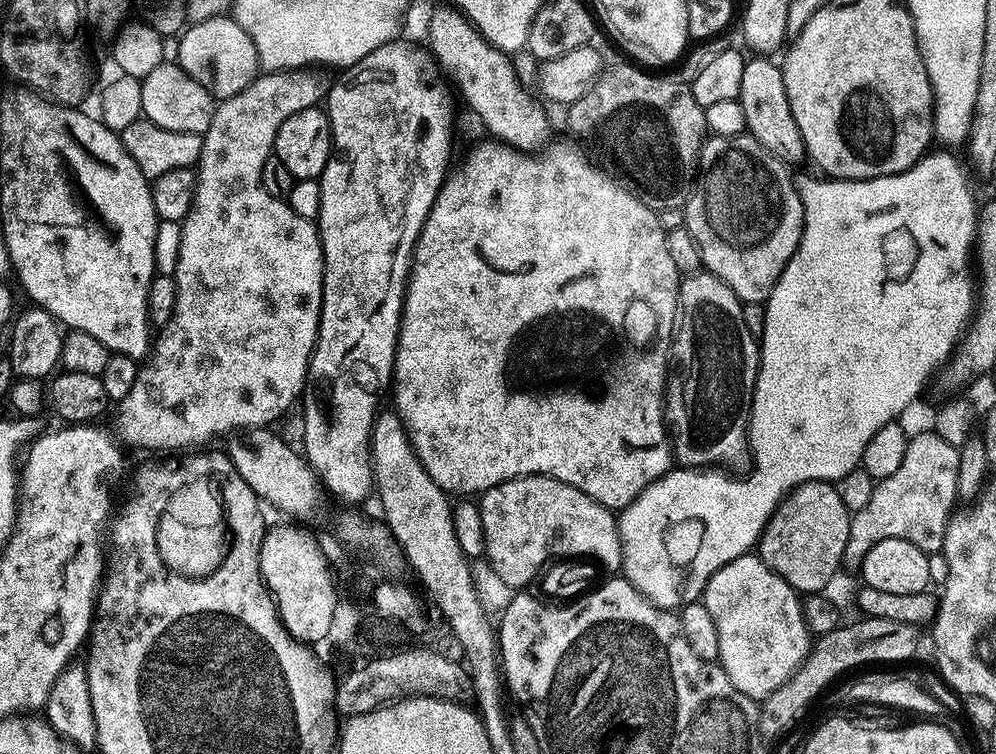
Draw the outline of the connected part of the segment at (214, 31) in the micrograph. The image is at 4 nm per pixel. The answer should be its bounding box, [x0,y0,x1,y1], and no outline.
[177,15,261,100]

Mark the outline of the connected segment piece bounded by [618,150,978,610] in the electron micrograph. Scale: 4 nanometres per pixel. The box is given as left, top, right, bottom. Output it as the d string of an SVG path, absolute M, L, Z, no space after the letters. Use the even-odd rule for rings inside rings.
M929 151L921 156L918 163L912 168L907 168L905 172L899 172L893 176L879 176L873 180L852 180L849 182L824 182L828 184L808 184L802 188L802 199L804 202L804 236L800 239L798 250L790 258L790 262L782 270L782 274L778 278L778 282L774 286L774 290L768 296L764 304L765 310L765 332L764 336L758 340L760 349L760 369L756 372L756 385L752 387L752 399L750 401L750 411L748 414L748 451L750 453L750 464L753 464L756 469L749 474L745 480L735 480L732 476L727 476L727 471L717 470L712 466L703 468L689 468L687 466L673 467L662 478L658 478L653 484L648 484L646 490L642 490L642 494L638 494L638 498L634 498L634 502L630 502L630 506L626 506L619 513L618 523L620 525L620 541L622 542L622 554L624 555L624 563L622 565L623 579L632 583L639 592L641 592L651 604L656 604L659 608L667 608L669 610L679 610L685 604L695 604L704 595L704 587L708 584L708 579L717 572L722 566L726 566L730 562L734 562L734 558L751 553L757 547L760 535L764 533L764 527L768 524L768 519L772 517L773 510L778 507L780 501L800 484L806 482L814 482L815 480L826 480L835 482L841 480L846 474L850 474L854 469L860 467L860 459L866 450L866 442L870 442L870 438L874 438L874 434L878 434L878 430L882 430L882 426L893 423L900 415L915 402L920 396L920 391L924 388L924 383L932 376L932 371L936 367L939 369L956 352L958 345L961 343L962 337L970 328L970 321L974 316L974 296L972 300L972 268L974 272L974 245L977 243L976 238L976 223L978 221L978 201L972 193L972 188L968 185L968 176L964 173L964 168L951 156L948 152Z

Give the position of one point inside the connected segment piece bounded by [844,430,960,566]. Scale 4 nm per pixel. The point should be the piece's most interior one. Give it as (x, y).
(915, 504)

